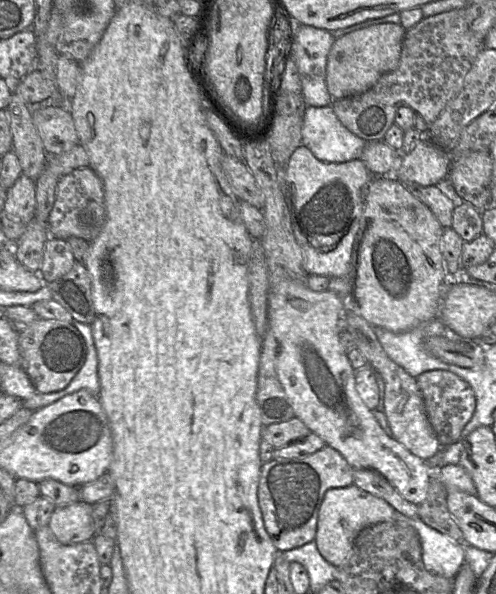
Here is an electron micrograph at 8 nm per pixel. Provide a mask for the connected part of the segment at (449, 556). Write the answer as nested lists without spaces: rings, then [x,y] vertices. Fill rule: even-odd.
[[[395,510],[393,521],[413,527],[419,537],[424,567],[439,576],[455,578],[465,562],[465,546],[457,543],[420,518],[410,518]]]

